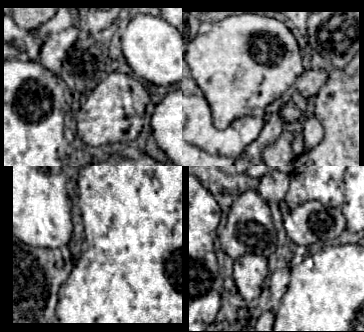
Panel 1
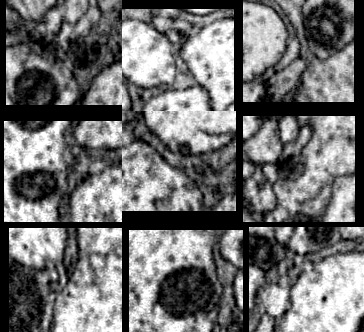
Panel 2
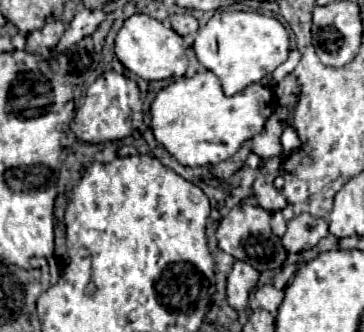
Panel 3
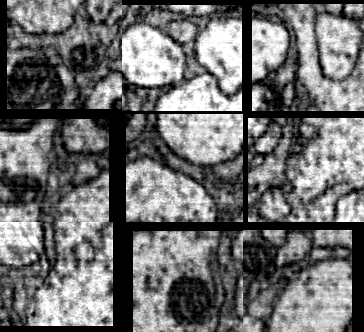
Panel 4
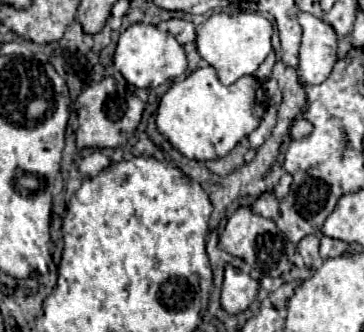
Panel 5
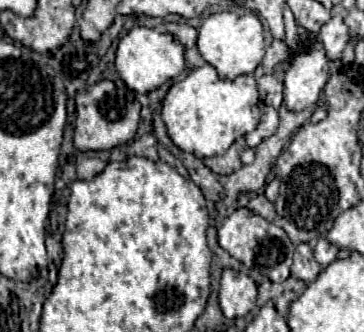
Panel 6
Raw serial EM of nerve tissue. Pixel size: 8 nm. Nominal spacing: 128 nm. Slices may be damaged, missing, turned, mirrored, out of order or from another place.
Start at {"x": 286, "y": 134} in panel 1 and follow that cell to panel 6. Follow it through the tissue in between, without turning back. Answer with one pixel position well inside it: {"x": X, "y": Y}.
{"x": 270, "y": 119}

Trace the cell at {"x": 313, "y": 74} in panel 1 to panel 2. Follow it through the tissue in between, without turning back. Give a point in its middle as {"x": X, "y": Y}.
{"x": 279, "y": 84}

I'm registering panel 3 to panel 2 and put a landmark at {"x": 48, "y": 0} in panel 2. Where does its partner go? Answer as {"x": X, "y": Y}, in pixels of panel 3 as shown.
{"x": 42, "y": 6}

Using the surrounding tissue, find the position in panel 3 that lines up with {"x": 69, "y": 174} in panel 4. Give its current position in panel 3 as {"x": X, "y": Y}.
{"x": 82, "y": 166}

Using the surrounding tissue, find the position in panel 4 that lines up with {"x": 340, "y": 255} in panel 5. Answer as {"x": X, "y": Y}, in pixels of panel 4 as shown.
{"x": 327, "y": 263}

